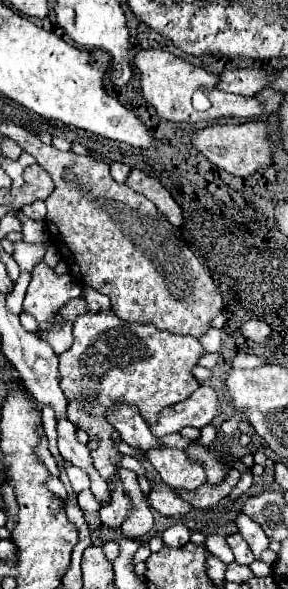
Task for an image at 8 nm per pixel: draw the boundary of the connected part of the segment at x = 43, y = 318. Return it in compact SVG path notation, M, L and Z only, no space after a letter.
M39 260L33 268L23 310L33 314L39 324L47 324L59 306L75 296L81 296L81 292L83 286L73 276L57 276L55 270L45 264L45 260Z

